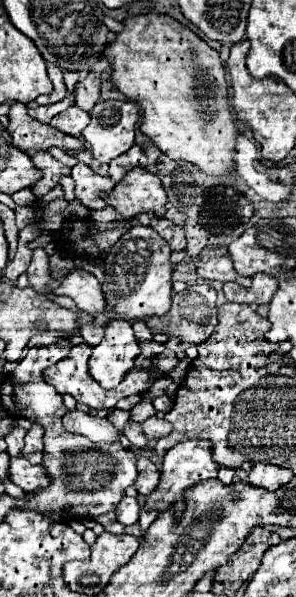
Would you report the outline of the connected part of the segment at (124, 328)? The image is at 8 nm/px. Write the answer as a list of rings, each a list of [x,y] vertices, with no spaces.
[[[114,319],[106,325],[106,337],[102,339],[100,345],[94,347],[92,357],[88,361],[90,365],[90,375],[104,387],[104,389],[114,389],[126,375],[128,369],[134,369],[134,359],[140,355],[138,341],[132,333],[132,325],[124,319]]]

